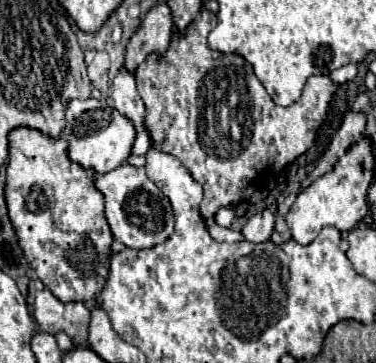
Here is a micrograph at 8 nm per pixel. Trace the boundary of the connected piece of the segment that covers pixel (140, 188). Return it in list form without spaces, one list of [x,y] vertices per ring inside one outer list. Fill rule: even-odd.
[[[123,163],[121,167],[99,175],[95,187],[105,195],[105,217],[117,241],[125,243],[127,247],[145,249],[155,247],[171,237],[175,225],[171,203],[161,193],[161,189],[153,181],[149,181],[143,167],[137,169],[129,163]]]

